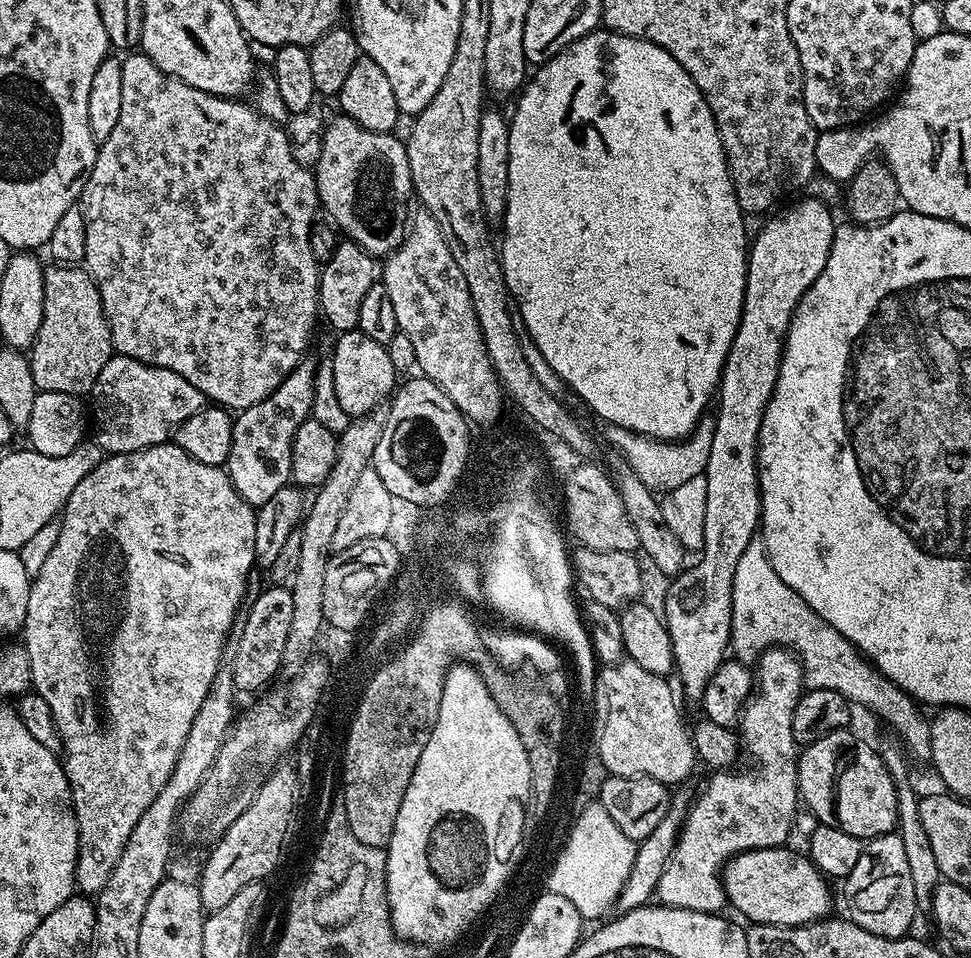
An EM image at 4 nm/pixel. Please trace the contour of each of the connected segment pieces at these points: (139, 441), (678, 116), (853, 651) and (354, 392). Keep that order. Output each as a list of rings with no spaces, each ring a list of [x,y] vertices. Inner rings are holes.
[[[119,354],[111,356],[106,366],[102,366],[102,374],[92,384],[90,399],[90,432],[96,435],[94,442],[105,454],[167,444],[175,437],[179,424],[206,407],[202,390],[190,386],[182,374]]]
[[[611,30],[586,34],[545,64],[539,65],[531,73],[516,102],[516,113],[511,113],[508,125],[510,194],[502,221],[504,245],[499,245],[498,255],[504,281],[518,309],[519,323],[526,336],[528,331],[527,339],[530,344],[532,339],[533,346],[540,351],[549,370],[566,387],[573,388],[580,395],[581,402],[592,408],[594,415],[601,416],[608,424],[651,436],[653,440],[682,440],[694,431],[700,417],[705,415],[707,408],[704,407],[711,400],[713,403],[717,395],[726,354],[742,318],[748,277],[750,232],[744,229],[746,214],[741,210],[732,188],[728,159],[724,157],[714,114],[694,78],[690,78],[679,62],[662,50],[662,46]]]
[[[757,538],[748,543],[746,550],[742,550],[742,558],[738,558],[737,569],[734,570],[730,648],[734,653],[735,659],[741,662],[752,662],[762,655],[765,648],[773,646],[794,650],[800,665],[804,667],[805,689],[834,690],[848,699],[849,704],[853,706],[861,704],[862,707],[869,708],[872,712],[877,712],[897,732],[895,735],[902,741],[907,755],[913,761],[931,761],[930,720],[927,715],[924,717],[920,713],[922,711],[921,705],[903,692],[893,680],[887,680],[879,672],[875,664],[865,659],[862,653],[846,637],[838,634],[838,630],[834,630],[834,626],[827,624],[797,592],[790,590],[790,586],[786,586],[786,582],[782,582],[782,578],[778,578],[778,574],[774,574],[774,566],[770,566],[770,558],[768,557],[768,552],[764,549],[764,541]]]
[[[359,330],[341,332],[335,339],[336,349],[332,352],[332,392],[336,395],[336,404],[345,412],[345,417],[365,416],[374,406],[387,401],[397,387],[398,373],[396,367],[394,362],[390,362],[390,354],[387,347],[374,342],[374,338],[366,338],[366,334],[362,334]]]

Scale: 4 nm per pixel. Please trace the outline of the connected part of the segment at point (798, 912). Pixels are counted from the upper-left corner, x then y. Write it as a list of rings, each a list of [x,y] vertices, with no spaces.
[[[781,846],[778,848],[759,848],[758,850],[750,850],[749,852],[738,854],[733,860],[729,860],[728,863],[724,865],[722,875],[724,877],[724,892],[728,896],[728,904],[731,905],[731,907],[736,907],[737,910],[748,919],[748,922],[751,922],[752,924],[777,924],[778,926],[793,928],[794,926],[802,926],[803,924],[813,924],[816,920],[825,919],[825,917],[831,913],[828,911],[832,908],[832,892],[828,889],[829,881],[826,879],[824,873],[817,870],[815,864],[808,859],[803,851],[791,852],[790,849],[791,847]]]

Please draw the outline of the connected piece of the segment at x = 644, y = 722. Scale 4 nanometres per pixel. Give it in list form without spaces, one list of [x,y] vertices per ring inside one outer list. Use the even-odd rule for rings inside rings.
[[[627,658],[618,664],[601,667],[594,679],[596,686],[596,738],[594,745],[600,751],[601,762],[608,774],[614,776],[649,776],[658,782],[675,786],[680,784],[698,764],[696,748],[690,728],[680,721],[680,708],[669,681],[658,674],[650,674]]]

